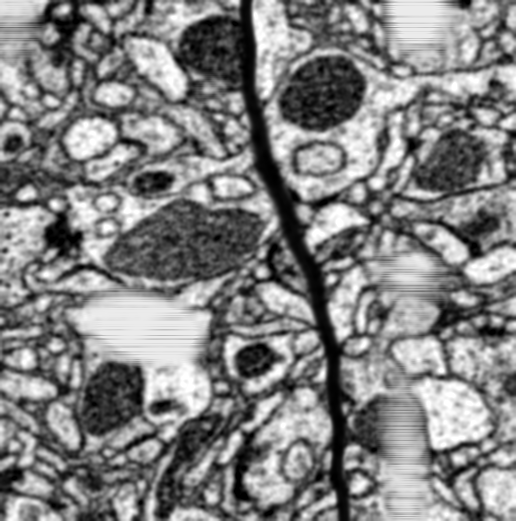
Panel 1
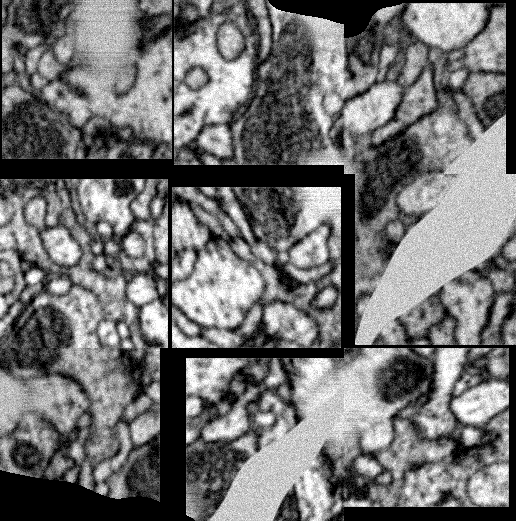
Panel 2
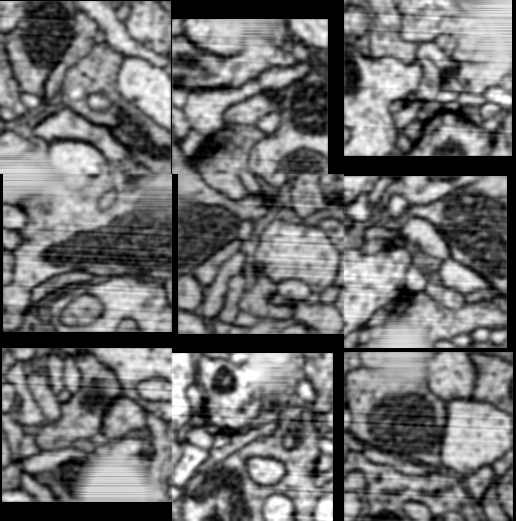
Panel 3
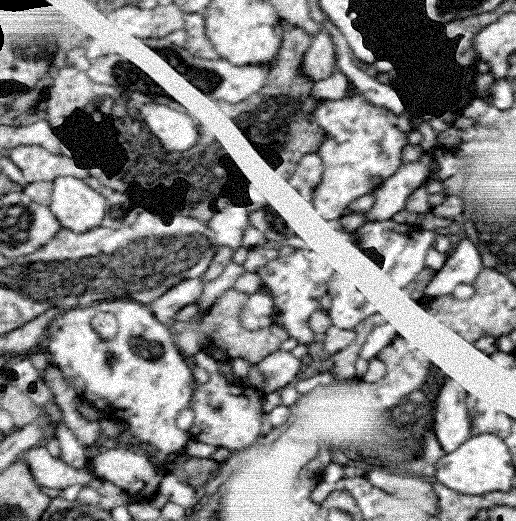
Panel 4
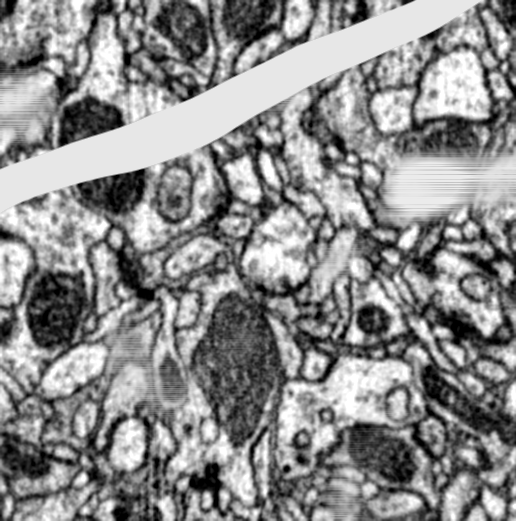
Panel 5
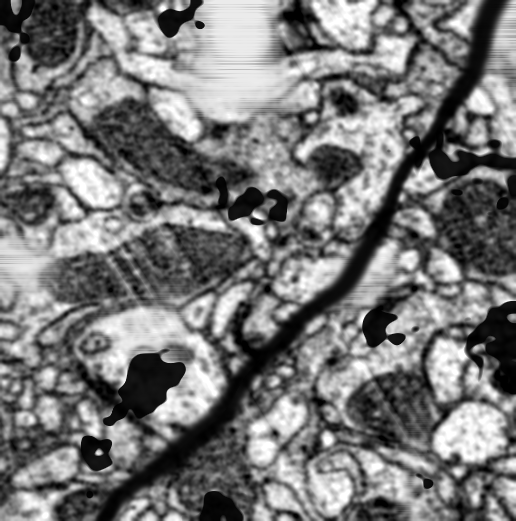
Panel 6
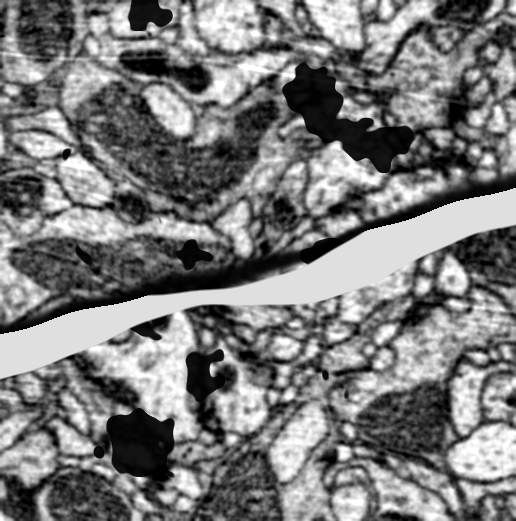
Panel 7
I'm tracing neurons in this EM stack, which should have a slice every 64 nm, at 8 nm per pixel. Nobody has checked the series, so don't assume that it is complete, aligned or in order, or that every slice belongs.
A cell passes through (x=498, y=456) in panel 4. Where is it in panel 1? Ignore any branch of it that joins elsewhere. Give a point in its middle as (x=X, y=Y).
(x=455, y=415)

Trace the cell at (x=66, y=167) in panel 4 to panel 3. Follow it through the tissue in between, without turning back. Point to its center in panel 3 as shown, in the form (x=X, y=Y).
(x=11, y=146)

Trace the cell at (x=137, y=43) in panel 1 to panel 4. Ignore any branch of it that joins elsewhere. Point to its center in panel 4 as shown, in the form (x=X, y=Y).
(x=178, y=131)

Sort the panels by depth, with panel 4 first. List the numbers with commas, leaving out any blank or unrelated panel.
4, 7, 6, 2, 3, 5, 1

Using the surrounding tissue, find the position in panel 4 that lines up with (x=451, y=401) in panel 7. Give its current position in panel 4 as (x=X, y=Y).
(x=438, y=411)

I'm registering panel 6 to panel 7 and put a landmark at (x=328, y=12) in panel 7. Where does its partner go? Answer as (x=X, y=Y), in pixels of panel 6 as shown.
(x=339, y=22)

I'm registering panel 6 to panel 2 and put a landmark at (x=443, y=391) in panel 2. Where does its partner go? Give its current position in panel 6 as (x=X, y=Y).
(x=343, y=57)

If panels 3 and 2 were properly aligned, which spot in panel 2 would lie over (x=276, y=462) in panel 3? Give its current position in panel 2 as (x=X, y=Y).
(x=43, y=222)

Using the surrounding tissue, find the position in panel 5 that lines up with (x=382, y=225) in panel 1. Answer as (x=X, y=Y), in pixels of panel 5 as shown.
(x=253, y=135)

